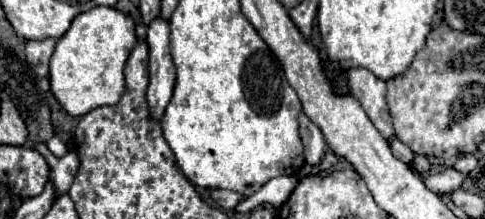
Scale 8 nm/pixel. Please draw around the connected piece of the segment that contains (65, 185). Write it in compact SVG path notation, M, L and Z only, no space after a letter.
M35 144L35 150L47 160L49 164L49 170L51 170L51 182L53 182L53 188L55 188L55 196L63 196L69 192L73 180L75 180L75 174L77 174L77 168L79 168L79 158L77 158L77 152L75 150L69 150L67 156L63 158L57 158L49 152L49 148L45 144Z

